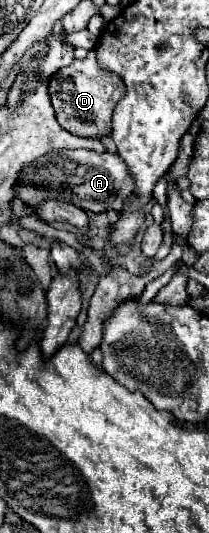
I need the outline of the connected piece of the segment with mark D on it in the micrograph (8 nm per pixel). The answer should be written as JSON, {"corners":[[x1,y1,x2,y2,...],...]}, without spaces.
{"corners":[[95,50,85,60,75,60,71,66,61,68,51,78,51,102,61,128,83,138,105,138,111,134,111,114,119,100,125,96,125,84,119,76,103,72,95,60]]}

